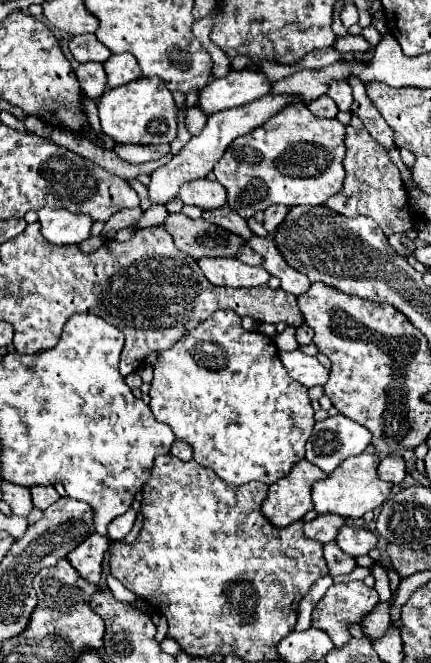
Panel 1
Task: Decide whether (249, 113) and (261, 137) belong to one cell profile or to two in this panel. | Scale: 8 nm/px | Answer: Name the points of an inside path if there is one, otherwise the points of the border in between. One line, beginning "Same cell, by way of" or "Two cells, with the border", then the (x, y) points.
Two cells, with the border (225, 152), (236, 138), (245, 136), (261, 125), (267, 124), (270, 118), (283, 112), (289, 105)

